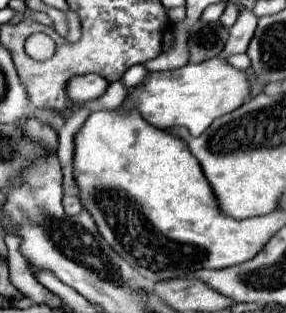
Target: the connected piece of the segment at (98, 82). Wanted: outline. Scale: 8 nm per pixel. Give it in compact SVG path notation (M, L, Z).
M83 75L83 77L71 77L71 81L67 83L67 95L73 101L79 103L87 103L93 99L99 99L105 89L107 89L107 81L99 75Z

